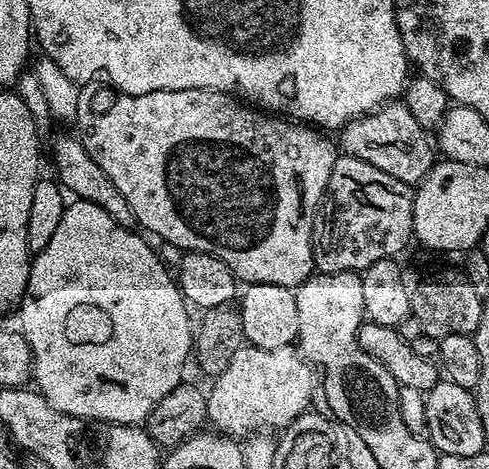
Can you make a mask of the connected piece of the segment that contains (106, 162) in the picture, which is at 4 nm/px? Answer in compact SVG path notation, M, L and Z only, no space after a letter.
M86 83L79 88L78 94L80 95L80 107L78 108L78 116L76 118L76 136L79 141L82 142L84 151L88 151L88 155L92 155L92 159L96 159L96 163L100 167L100 171L104 171L104 175L108 175L108 179L112 179L112 183L116 183L116 191L120 191L120 195L124 195L124 199L128 199L128 207L132 207L132 215L135 222L140 226L147 234L155 233L153 236L160 241L167 241L172 243L177 249L183 251L189 251L192 253L211 253L216 255L216 259L220 259L226 266L228 266L239 282L246 285L255 285L256 283L276 283L280 287L288 287L294 289L295 287L304 284L309 277L315 272L314 267L314 219L316 216L315 210L321 206L324 200L324 194L326 192L326 184L328 179L332 175L332 167L336 163L336 159L340 156L340 149L337 144L334 145L329 141L325 132L319 131L317 128L311 127L306 123L299 123L293 119L287 119L282 115L271 115L269 112L263 111L261 108L255 107L253 104L247 103L245 100L239 99L234 96L233 93L221 93L220 91L212 91L211 89L185 89L184 91L152 91L151 93L145 93L144 95L132 95L130 93L124 93L115 96L115 101L111 103L107 109L97 109L94 106L94 96L98 93L99 86L94 83Z

